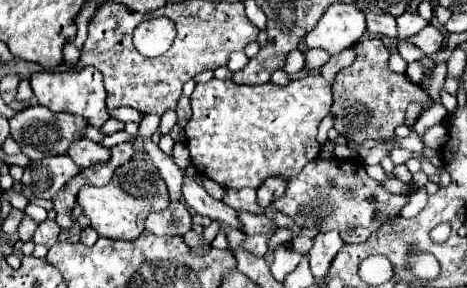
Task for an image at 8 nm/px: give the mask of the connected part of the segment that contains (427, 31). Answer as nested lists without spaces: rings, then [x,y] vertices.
[[[428,24],[428,26],[426,26],[424,30],[420,30],[418,34],[406,38],[406,42],[418,46],[424,54],[432,56],[432,54],[436,54],[438,50],[442,50],[442,46],[444,46],[444,36],[442,36],[442,32],[440,32],[438,28],[434,28],[432,24]]]

